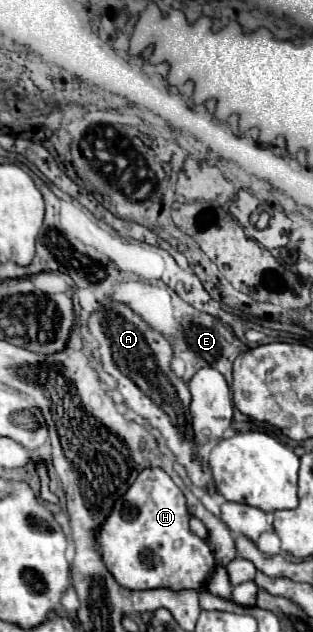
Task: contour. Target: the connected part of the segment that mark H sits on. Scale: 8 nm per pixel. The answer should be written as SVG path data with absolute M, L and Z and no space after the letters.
M143 469L125 501L115 503L99 535L99 553L103 553L103 561L119 585L131 591L203 589L215 569L207 541L189 529L185 495L163 469Z

